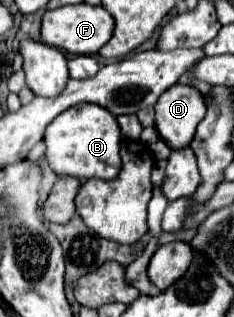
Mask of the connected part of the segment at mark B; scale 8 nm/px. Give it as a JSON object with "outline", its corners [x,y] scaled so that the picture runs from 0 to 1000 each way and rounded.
{"outline":[[[333,328],[316,341],[291,341],[231,385],[205,391],[188,416],[188,454],[188,498],[222,543],[239,543],[248,555],[316,555],[342,574],[368,574],[385,562],[479,568],[513,543],[513,397],[496,372],[436,334]]]}

